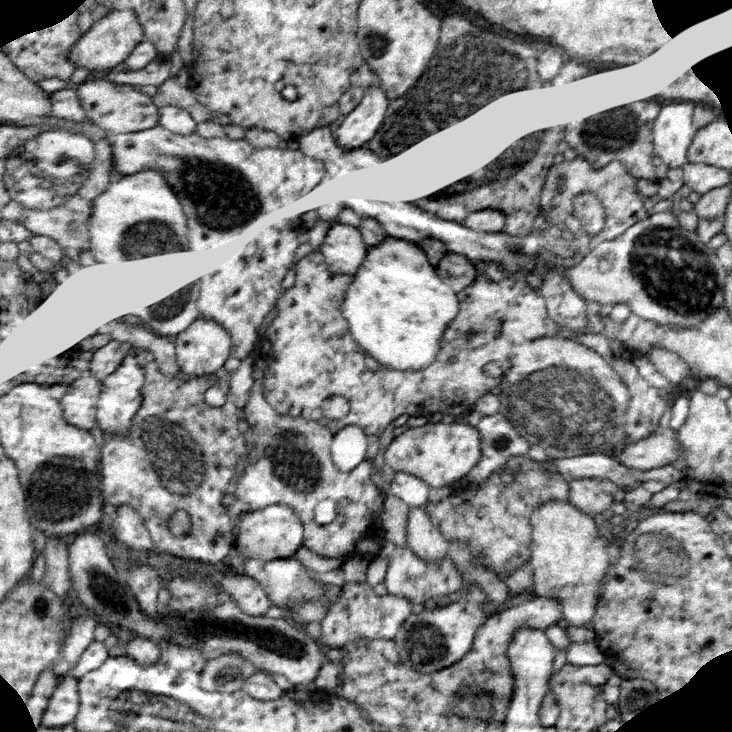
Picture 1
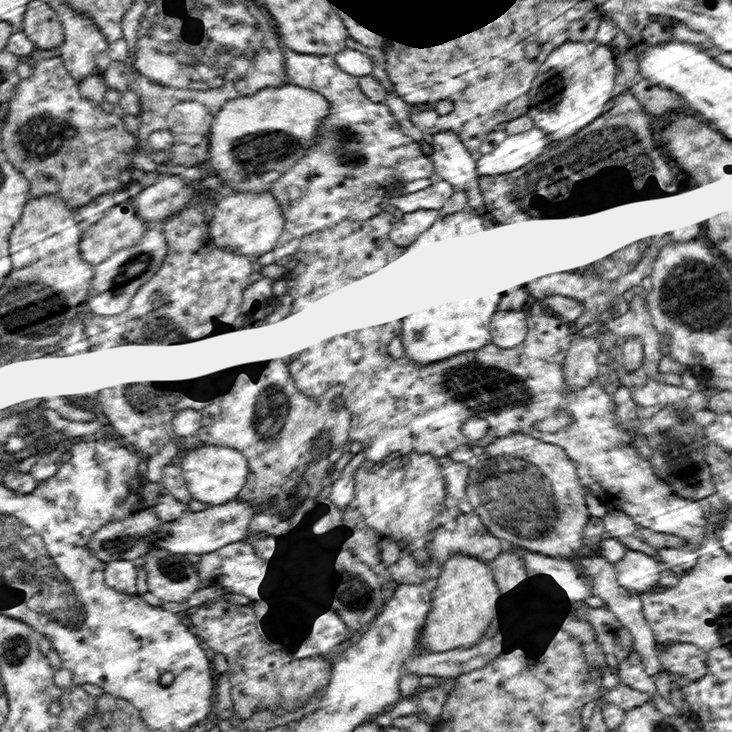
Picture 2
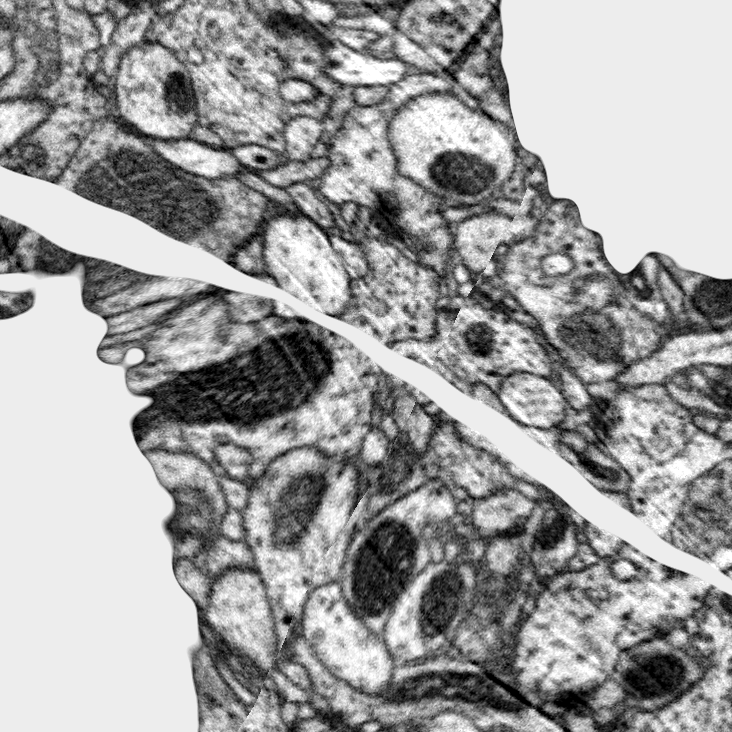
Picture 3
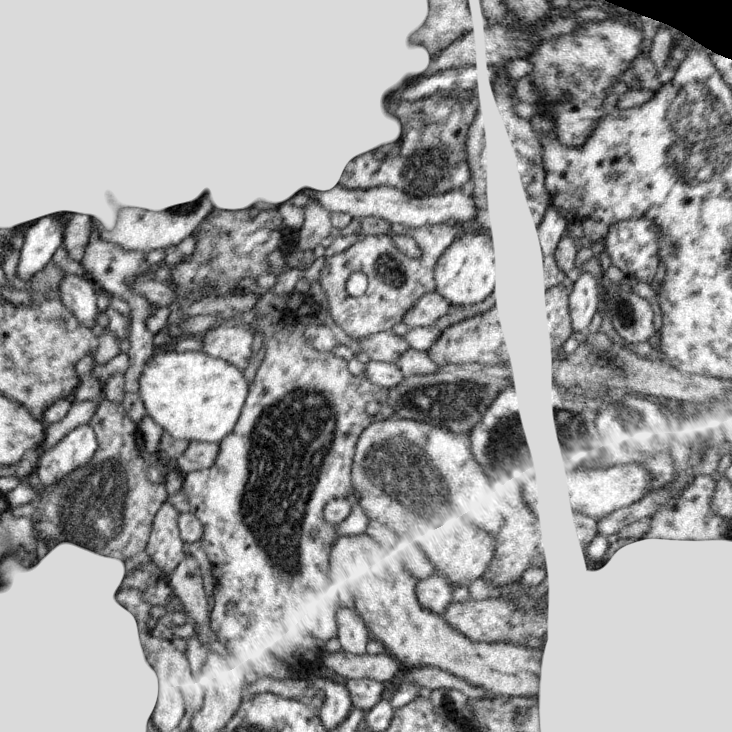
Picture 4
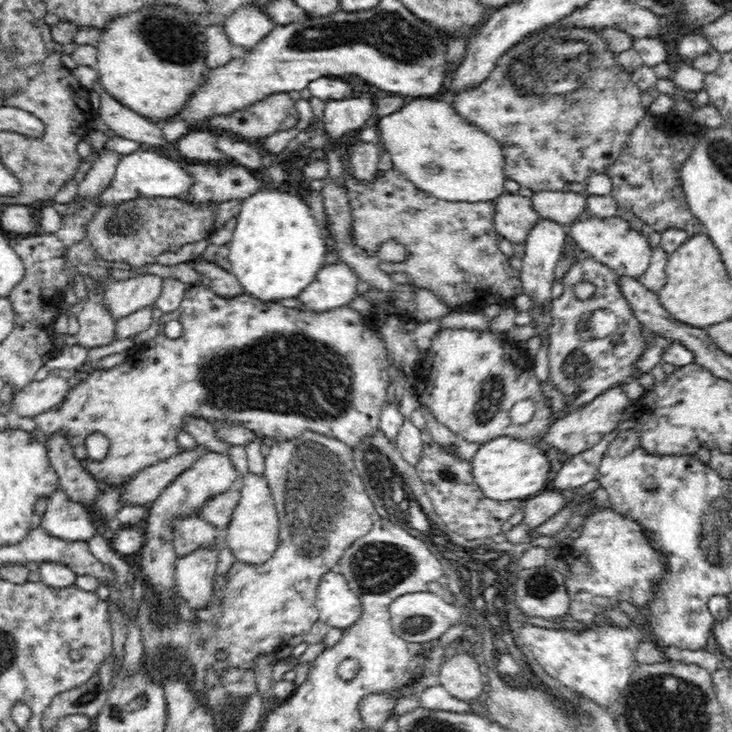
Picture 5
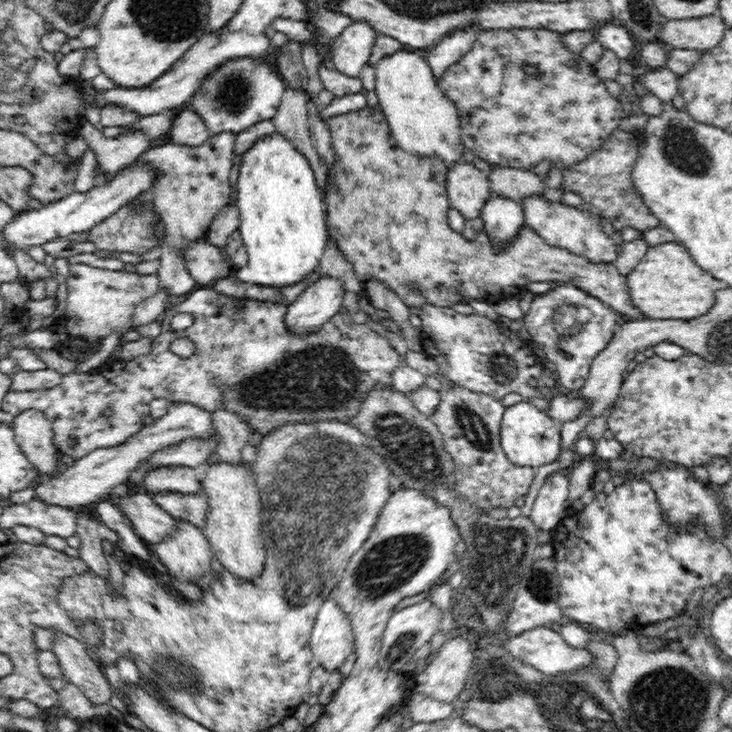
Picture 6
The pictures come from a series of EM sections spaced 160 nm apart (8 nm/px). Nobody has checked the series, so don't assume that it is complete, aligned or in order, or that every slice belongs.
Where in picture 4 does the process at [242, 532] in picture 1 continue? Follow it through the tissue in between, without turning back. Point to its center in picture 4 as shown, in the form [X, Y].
[470, 270]

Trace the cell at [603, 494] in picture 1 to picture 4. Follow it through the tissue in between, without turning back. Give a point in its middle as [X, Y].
[434, 594]

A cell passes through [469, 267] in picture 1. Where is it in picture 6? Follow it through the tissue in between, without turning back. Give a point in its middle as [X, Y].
[207, 263]

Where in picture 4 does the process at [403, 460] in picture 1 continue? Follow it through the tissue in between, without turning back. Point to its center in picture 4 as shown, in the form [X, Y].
[406, 473]

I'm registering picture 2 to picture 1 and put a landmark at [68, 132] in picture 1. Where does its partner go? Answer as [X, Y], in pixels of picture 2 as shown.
[238, 14]

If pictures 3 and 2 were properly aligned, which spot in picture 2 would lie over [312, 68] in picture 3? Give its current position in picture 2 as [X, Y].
[415, 66]

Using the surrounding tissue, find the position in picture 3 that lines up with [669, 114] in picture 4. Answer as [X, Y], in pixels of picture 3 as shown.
[726, 467]

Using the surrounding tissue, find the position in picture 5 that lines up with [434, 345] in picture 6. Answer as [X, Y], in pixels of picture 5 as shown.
[434, 367]

